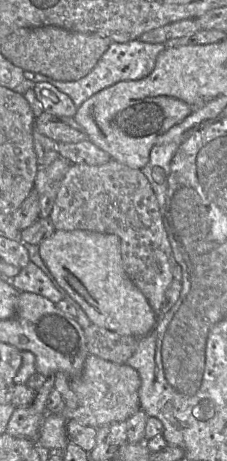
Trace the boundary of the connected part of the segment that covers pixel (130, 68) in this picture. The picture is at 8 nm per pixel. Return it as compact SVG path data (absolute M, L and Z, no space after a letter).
M140 39L125 43L113 41L94 68L85 77L77 81L58 81L32 71L24 71L24 78L35 83L48 82L54 85L61 92L68 95L78 108L94 94L120 81L139 80L147 77L153 71L159 53L165 48L164 44L147 43Z

